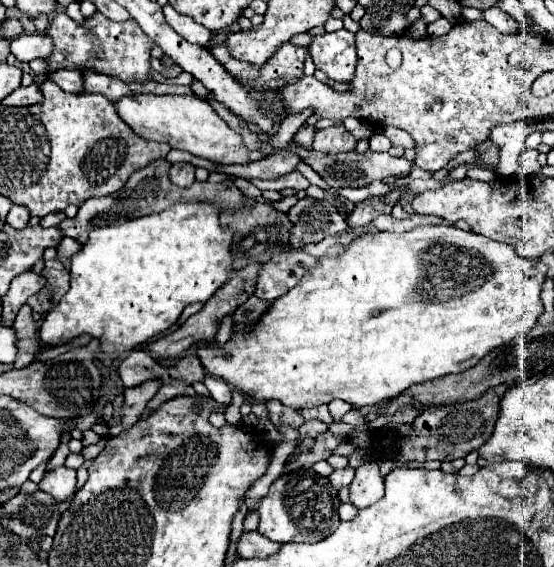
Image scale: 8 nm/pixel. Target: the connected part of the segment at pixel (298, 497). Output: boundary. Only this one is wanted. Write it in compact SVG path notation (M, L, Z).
M312 469L294 471L276 479L268 495L262 499L258 507L258 513L260 513L258 531L280 545L290 543L290 541L318 543L324 537L332 535L336 527L340 525L338 507L340 507L338 495L326 477L312 475Z

